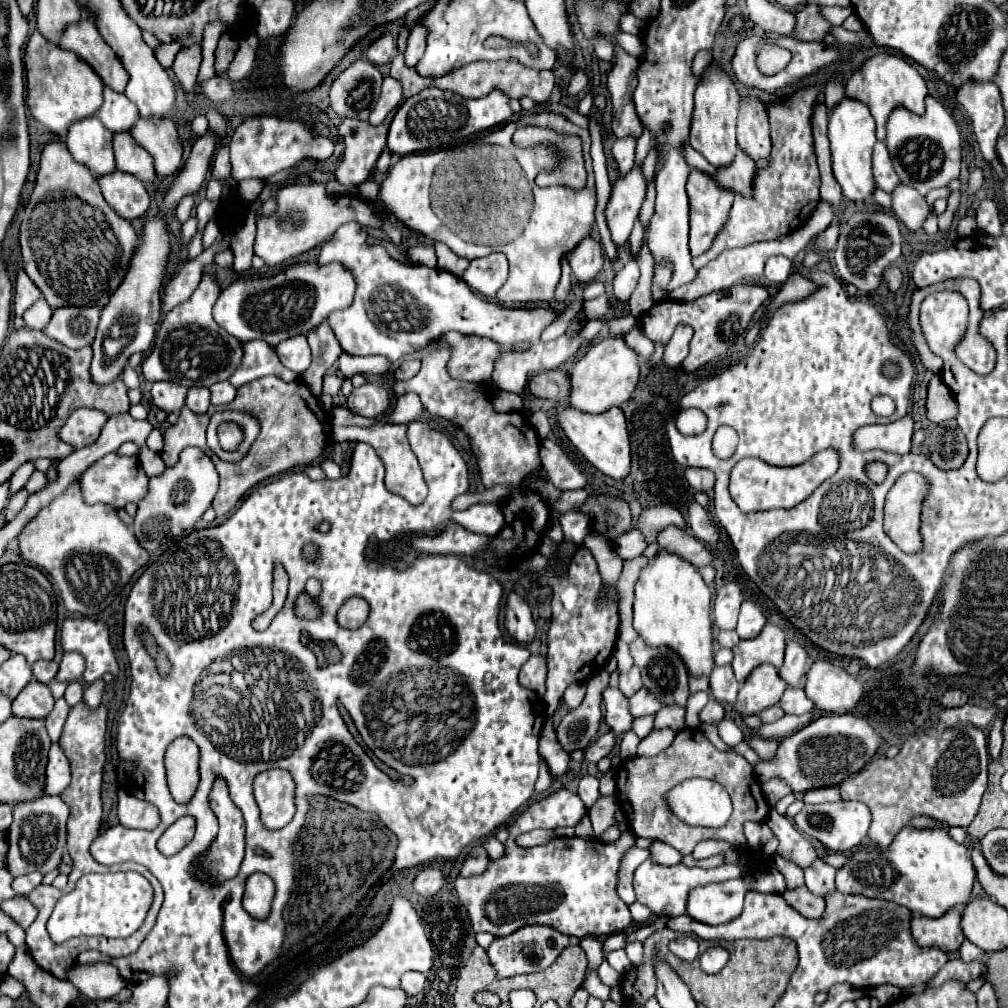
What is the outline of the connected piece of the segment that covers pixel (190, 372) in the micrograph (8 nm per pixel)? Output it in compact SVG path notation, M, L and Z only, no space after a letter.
M203 274L201 284L191 294L189 300L177 304L167 316L163 318L157 334L151 354L141 362L143 378L149 382L155 382L155 378L169 380L175 384L181 384L185 388L191 386L211 386L215 382L227 380L235 366L239 366L243 350L241 342L227 334L223 328L219 328L211 316L211 308L215 300L219 298L219 286L213 276Z

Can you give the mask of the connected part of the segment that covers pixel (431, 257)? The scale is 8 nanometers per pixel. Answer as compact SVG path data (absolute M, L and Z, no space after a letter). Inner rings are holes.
M413 246L407 250L409 260L415 264L425 264L425 266L437 266L435 262L435 250L433 246Z

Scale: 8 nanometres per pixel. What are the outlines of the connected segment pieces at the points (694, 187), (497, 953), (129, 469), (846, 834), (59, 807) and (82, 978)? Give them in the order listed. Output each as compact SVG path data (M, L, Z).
M693 168L687 180L687 194L689 194L689 208L691 208L689 210L689 220L691 220L689 248L691 248L691 256L699 256L711 246L711 242L715 240L715 234L723 228L723 222L727 222L727 214L733 204L733 192L723 190L713 176Z
M523 926L517 932L513 932L511 936L505 938L495 938L493 944L487 948L487 954L497 970L499 976L509 978L515 974L525 974L525 972L543 972L545 968L549 968L557 956L561 954L561 950L569 946L569 936L557 932L551 926Z
M117 452L105 454L97 462L93 462L81 476L81 492L87 504L109 504L113 508L123 508L127 502L139 502L147 494L147 474L141 468L139 458L119 456Z
M831 802L831 804L805 804L799 814L795 814L795 826L799 832L817 838L829 850L847 852L863 842L867 836L867 828L871 824L871 812L863 802Z
M39 796L29 802L21 802L15 806L13 824L7 830L7 870L11 876L41 872L47 874L49 870L61 864L61 856L65 852L65 822L69 818L69 808L61 802L59 796Z
M75 964L67 970L67 982L71 982L89 1000L109 1000L121 988L125 988L125 980L119 976L115 966L107 964L97 966Z

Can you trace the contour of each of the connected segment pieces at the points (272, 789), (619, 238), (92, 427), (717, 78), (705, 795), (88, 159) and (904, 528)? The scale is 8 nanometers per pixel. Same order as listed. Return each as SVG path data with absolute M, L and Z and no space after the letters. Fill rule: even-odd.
M265 770L255 776L253 790L262 824L270 830L281 829L295 814L295 784L287 770Z
M635 164L627 174L621 174L613 182L605 214L615 246L621 246L629 240L629 234L639 216L639 208L645 200L645 192L647 192L647 180L639 164Z
M79 408L71 418L65 422L63 430L59 432L59 438L73 446L73 450L81 450L85 446L91 446L97 438L101 428L107 422L107 414L93 408Z
M709 64L703 70L703 82L697 84L695 90L695 108L693 108L693 118L691 118L691 134L689 142L695 150L699 150L715 168L727 166L731 158L735 158L735 118L739 110L741 96L737 92L735 82L731 80L729 74L723 72L719 64Z
M691 778L673 786L665 800L671 812L687 826L721 828L731 816L731 798L715 780Z
M91 116L69 126L65 144L77 162L83 162L95 176L101 176L115 168L111 136L99 118Z
M915 472L901 475L885 500L885 532L903 552L915 552L921 546L919 514L921 502L929 486L923 476Z

